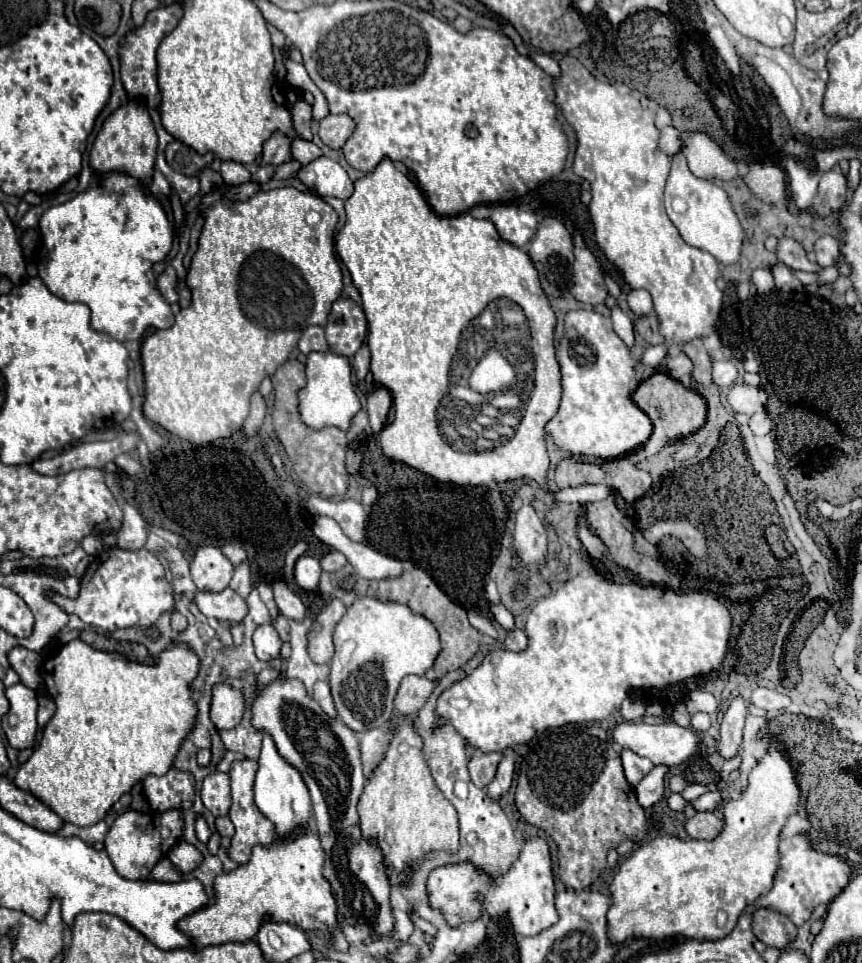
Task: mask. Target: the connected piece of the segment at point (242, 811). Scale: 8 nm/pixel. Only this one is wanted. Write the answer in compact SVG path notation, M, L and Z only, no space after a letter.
M241 759L241 761L233 761L231 763L229 777L231 777L233 803L231 803L231 809L229 809L229 819L235 825L235 835L231 837L231 845L227 849L227 855L239 865L249 861L251 849L255 845L259 845L259 843L267 845L267 843L271 843L271 839L275 835L275 825L257 809L257 805L253 801L253 779L255 779L255 773L257 773L257 761L255 759Z

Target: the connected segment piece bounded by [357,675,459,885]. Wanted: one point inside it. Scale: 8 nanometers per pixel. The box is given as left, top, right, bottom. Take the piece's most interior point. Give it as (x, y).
(402, 811)

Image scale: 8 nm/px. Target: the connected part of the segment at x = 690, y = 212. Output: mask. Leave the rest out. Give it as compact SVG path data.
M683 153L671 157L673 167L665 187L665 207L669 219L677 225L679 233L689 245L695 245L703 251L709 251L721 265L731 265L739 259L743 229L739 225L737 215L729 203L727 193L707 179L697 179L689 167Z

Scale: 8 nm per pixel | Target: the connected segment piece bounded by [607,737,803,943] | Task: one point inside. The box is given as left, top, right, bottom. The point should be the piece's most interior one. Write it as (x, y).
(667, 887)

